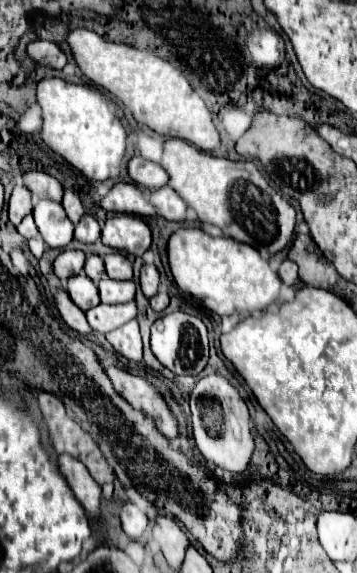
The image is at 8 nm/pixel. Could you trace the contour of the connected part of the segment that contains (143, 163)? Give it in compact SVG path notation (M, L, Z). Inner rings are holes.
M133 156L129 160L129 176L139 184L139 186L145 186L149 190L159 190L163 188L165 184L169 184L169 178L167 178L167 172L163 170L163 166L159 166L157 162L151 162L151 160L145 160L141 156Z

